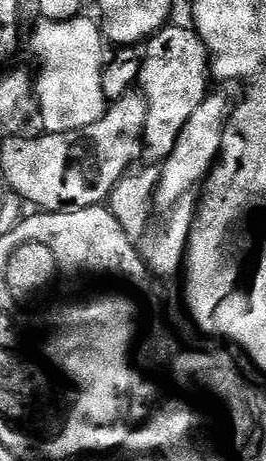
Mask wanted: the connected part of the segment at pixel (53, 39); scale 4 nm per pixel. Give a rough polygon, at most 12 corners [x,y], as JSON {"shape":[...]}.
{"shape":[[89,23],[33,31],[46,132],[105,115]]}

